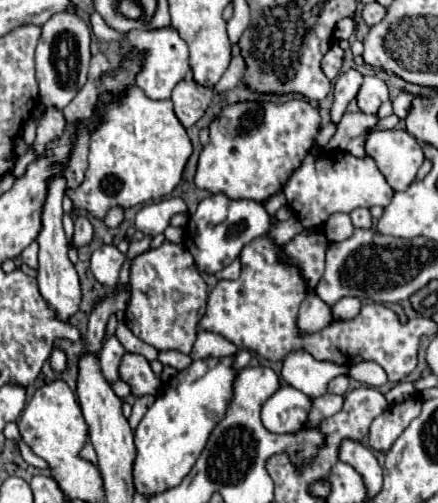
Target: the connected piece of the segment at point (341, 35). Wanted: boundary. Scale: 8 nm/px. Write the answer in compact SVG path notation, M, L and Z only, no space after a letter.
M344 18L336 25L333 36L338 40L348 40L354 33L354 30L354 20L351 18Z

